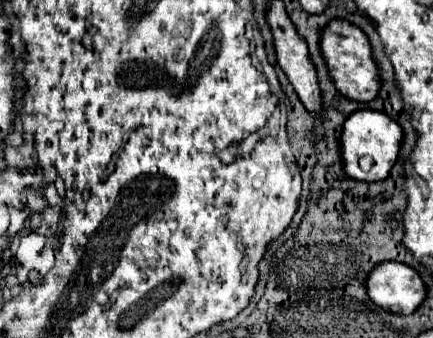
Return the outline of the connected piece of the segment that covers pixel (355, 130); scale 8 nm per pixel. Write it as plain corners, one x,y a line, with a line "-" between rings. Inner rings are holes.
368,108
352,112
344,120
342,134
340,134
340,158
342,158
342,168
346,176
354,180
364,180
364,182
384,180
398,158
400,142
402,142
402,128
390,116
376,110
368,110
-
364,158
372,160
370,168
362,168

